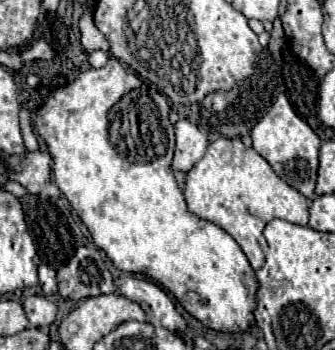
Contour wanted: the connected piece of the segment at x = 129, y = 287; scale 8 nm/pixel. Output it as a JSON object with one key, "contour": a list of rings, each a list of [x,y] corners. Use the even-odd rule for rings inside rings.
{"contour":[[[117,277],[115,287],[127,299],[139,303],[141,309],[147,313],[147,321],[155,327],[161,325],[169,331],[185,331],[183,317],[177,313],[173,301],[159,285],[137,277]]]}

